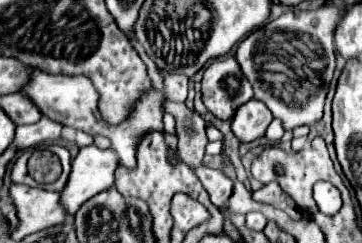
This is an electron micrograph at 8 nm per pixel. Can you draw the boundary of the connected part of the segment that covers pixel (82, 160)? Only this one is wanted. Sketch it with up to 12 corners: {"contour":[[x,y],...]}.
{"contour":[[82,147],[72,161],[62,203],[82,203],[114,187],[114,149]]}

